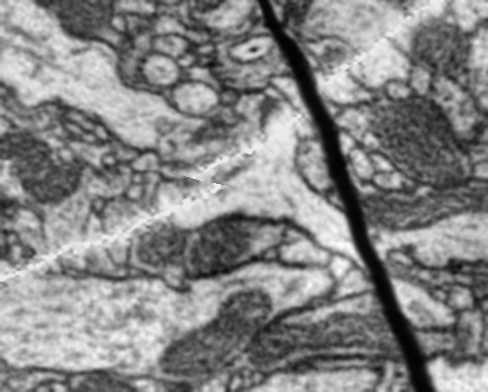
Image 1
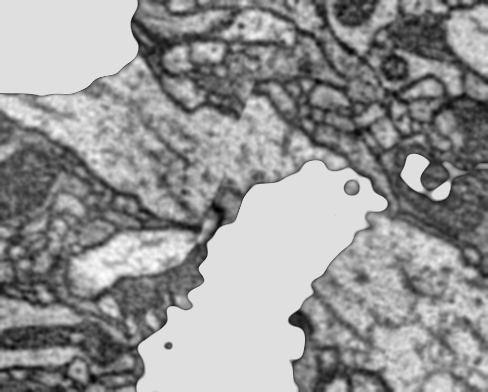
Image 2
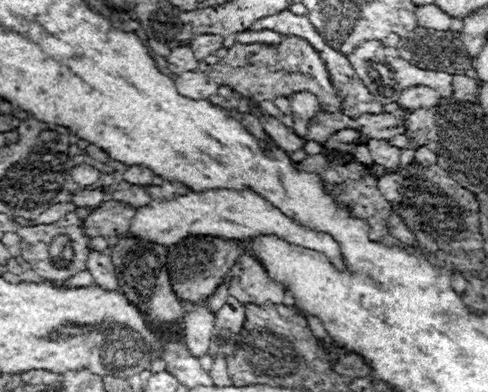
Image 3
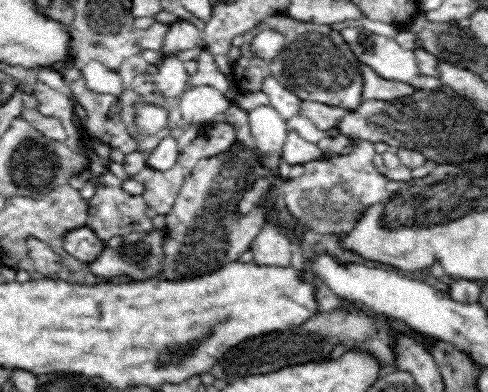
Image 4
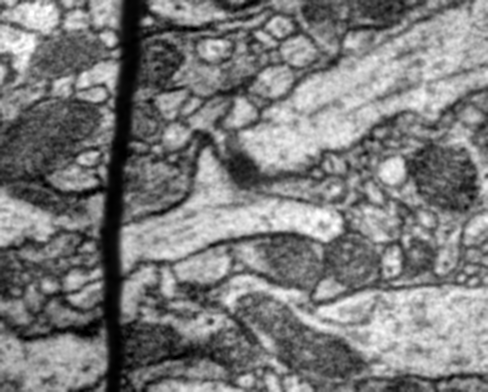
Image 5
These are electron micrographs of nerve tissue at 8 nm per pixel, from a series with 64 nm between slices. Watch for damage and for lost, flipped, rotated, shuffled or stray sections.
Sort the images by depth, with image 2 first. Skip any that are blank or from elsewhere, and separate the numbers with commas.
2, 3, 5, 1, 4

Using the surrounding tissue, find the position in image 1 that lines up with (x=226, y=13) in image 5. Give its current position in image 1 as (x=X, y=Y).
(x=232, y=22)

